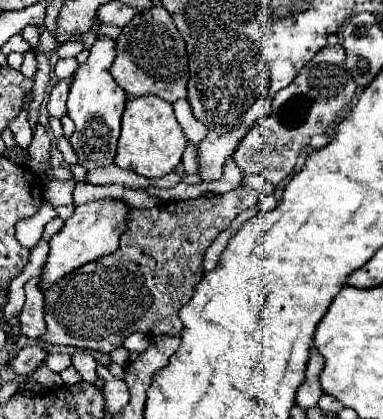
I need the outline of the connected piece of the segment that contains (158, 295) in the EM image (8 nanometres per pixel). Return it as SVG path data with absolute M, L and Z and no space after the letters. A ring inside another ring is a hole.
M242 186L224 196L176 200L130 212L132 222L114 254L88 262L46 288L46 332L40 342L110 354L132 332L152 332L154 338L180 334L178 312L190 302L196 284L204 276L202 256L206 248L242 210L256 206L258 200L258 190Z

